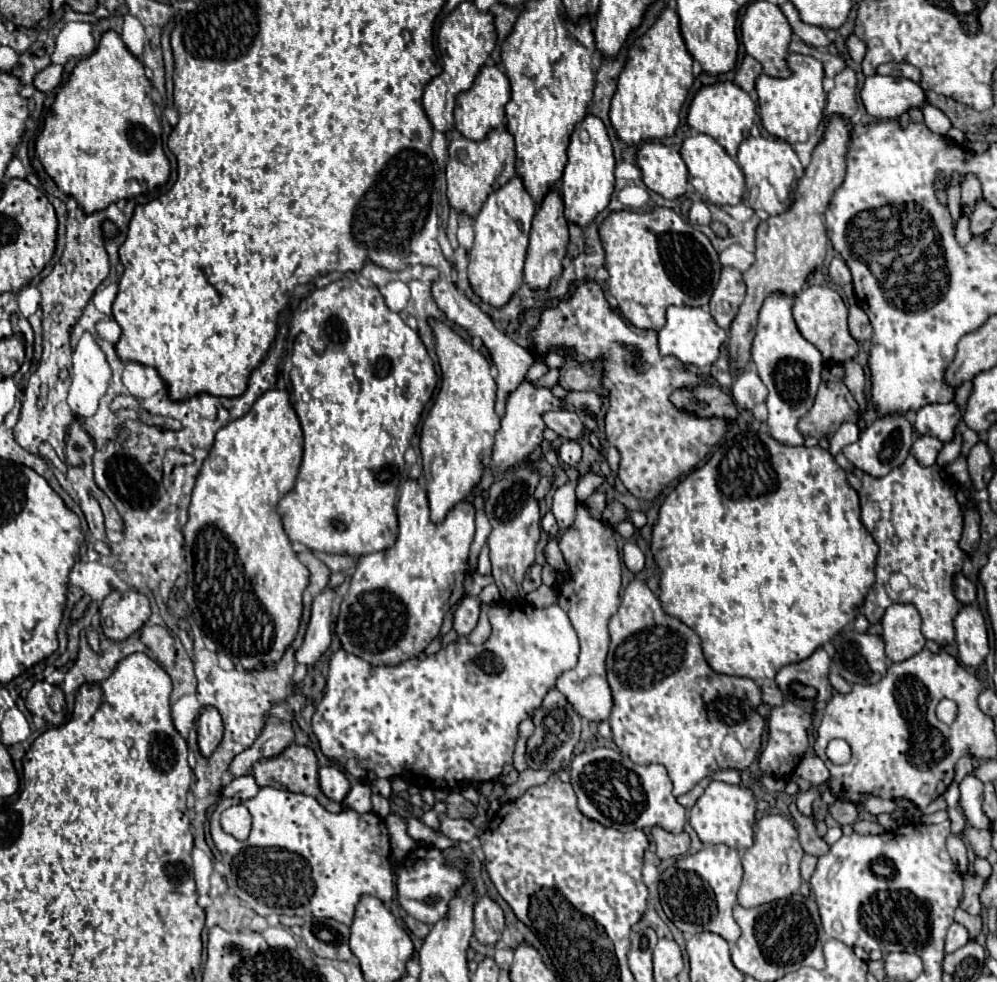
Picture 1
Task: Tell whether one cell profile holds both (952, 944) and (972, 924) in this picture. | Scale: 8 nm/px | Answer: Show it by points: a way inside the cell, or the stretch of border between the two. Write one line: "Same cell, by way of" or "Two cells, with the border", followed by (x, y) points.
Two cells, with the border (954, 922), (963, 925), (963, 927), (965, 927), (965, 929), (967, 929), (967, 931), (969, 932), (971, 939)

